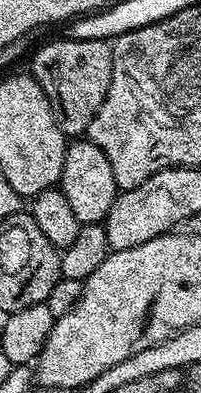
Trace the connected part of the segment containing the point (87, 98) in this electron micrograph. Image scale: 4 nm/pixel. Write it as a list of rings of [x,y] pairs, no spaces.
[[[66,37],[63,42],[49,42],[46,46],[41,46],[37,50],[37,55],[33,58],[33,70],[31,76],[43,88],[43,92],[47,96],[47,100],[51,104],[51,108],[57,117],[57,123],[61,125],[61,131],[67,136],[81,136],[88,131],[91,120],[99,112],[99,108],[103,104],[103,100],[107,96],[107,88],[111,88],[111,68],[113,67],[113,48],[108,41],[99,39],[73,39]]]

